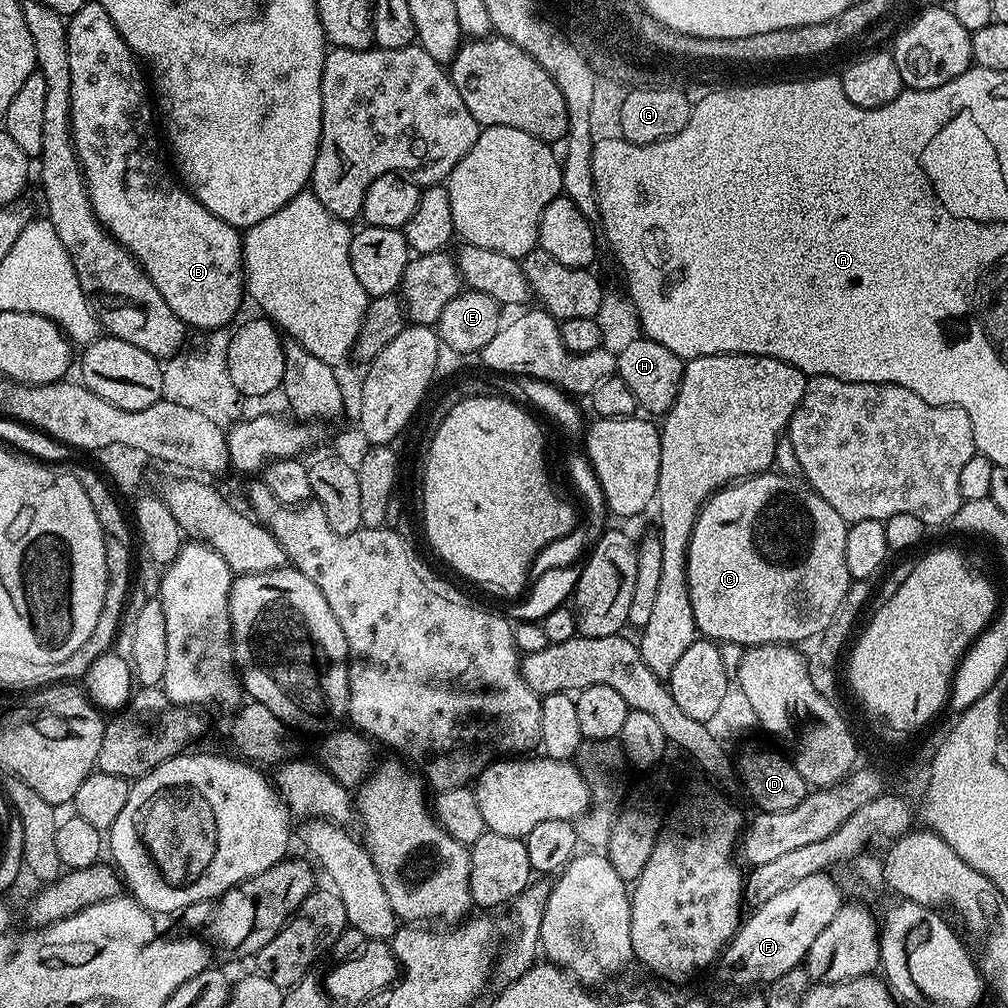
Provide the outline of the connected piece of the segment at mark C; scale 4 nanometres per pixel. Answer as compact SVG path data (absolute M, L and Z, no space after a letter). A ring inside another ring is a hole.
M769 470L767 472L760 472L757 476L750 476L746 480L737 480L735 484L730 484L726 488L721 488L720 491L704 503L703 508L700 509L698 518L694 522L694 528L690 534L690 542L688 543L688 561L686 562L686 582L688 583L688 590L690 592L690 610L694 610L694 622L696 623L696 631L701 637L707 638L713 642L724 644L744 644L743 646L755 646L757 644L791 644L793 646L799 645L799 640L808 640L819 637L820 633L826 630L826 626L830 626L830 618L834 618L834 614L838 610L838 606L842 602L842 598L846 598L846 590L850 583L850 577L846 570L846 534L848 533L849 521L842 518L842 514L838 514L838 510L834 510L834 506L830 506L830 502L826 502L820 497L817 492L813 492L811 488L805 486L803 483L792 484L788 488L788 504L792 508L788 508L780 516L780 476L776 470Z

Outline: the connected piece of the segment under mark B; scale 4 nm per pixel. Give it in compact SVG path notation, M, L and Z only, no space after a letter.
M90 2L86 6L82 6L82 10L78 10L70 17L67 21L67 26L68 49L70 50L70 118L72 119L72 141L80 159L80 169L84 172L84 180L88 183L88 197L92 203L94 214L100 220L102 227L107 228L112 237L123 248L128 249L132 253L132 257L144 268L144 273L148 275L150 282L154 282L154 286L158 286L158 294L162 294L162 298L166 298L166 306L170 306L170 310L174 310L174 314L178 314L178 318L185 326L189 329L204 328L203 330L229 327L230 320L235 318L236 311L239 310L240 303L244 300L244 288L246 289L244 245L241 233L226 222L222 222L222 218L210 214L210 210L206 210L206 206L202 206L202 202L195 200L187 188L177 183L173 173L169 169L169 173L164 169L164 164L160 161L160 152L156 149L156 132L158 136L158 128L157 125L156 128L152 125L154 104L150 99L150 88L146 83L145 73L138 63L138 57L130 50L130 46L126 46L122 34L118 34L114 22L110 22L110 14L106 14L106 10L102 10L99 2Z

